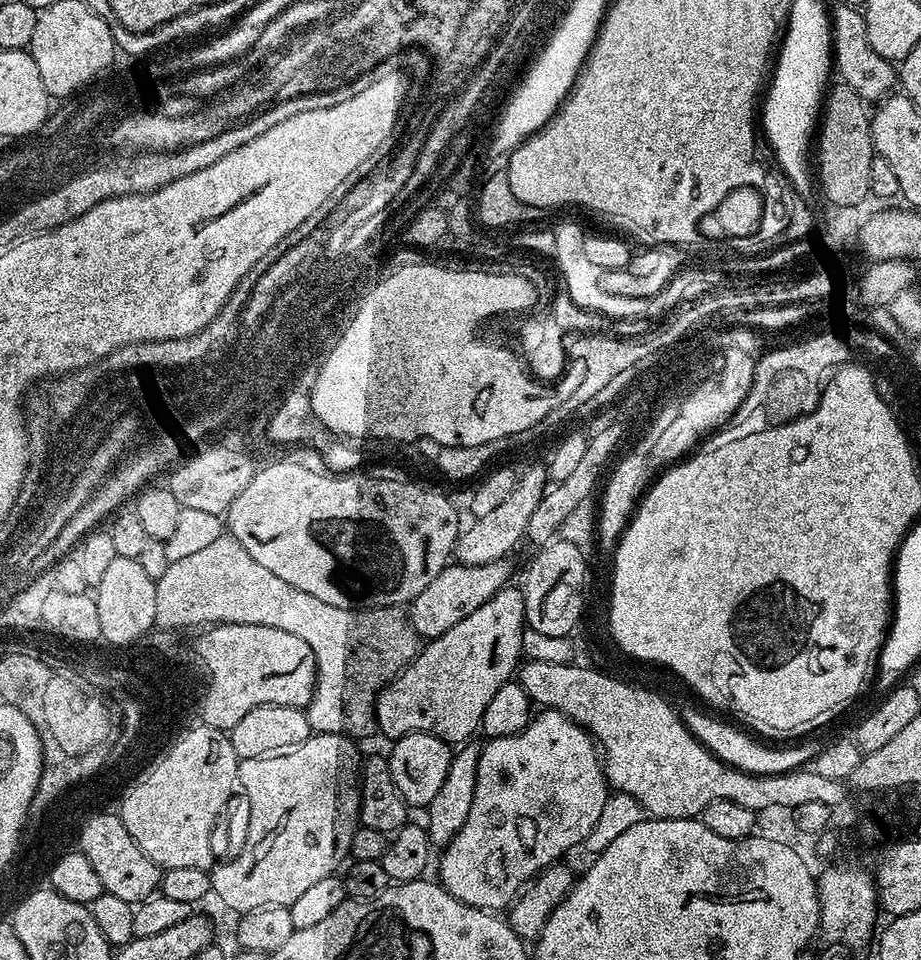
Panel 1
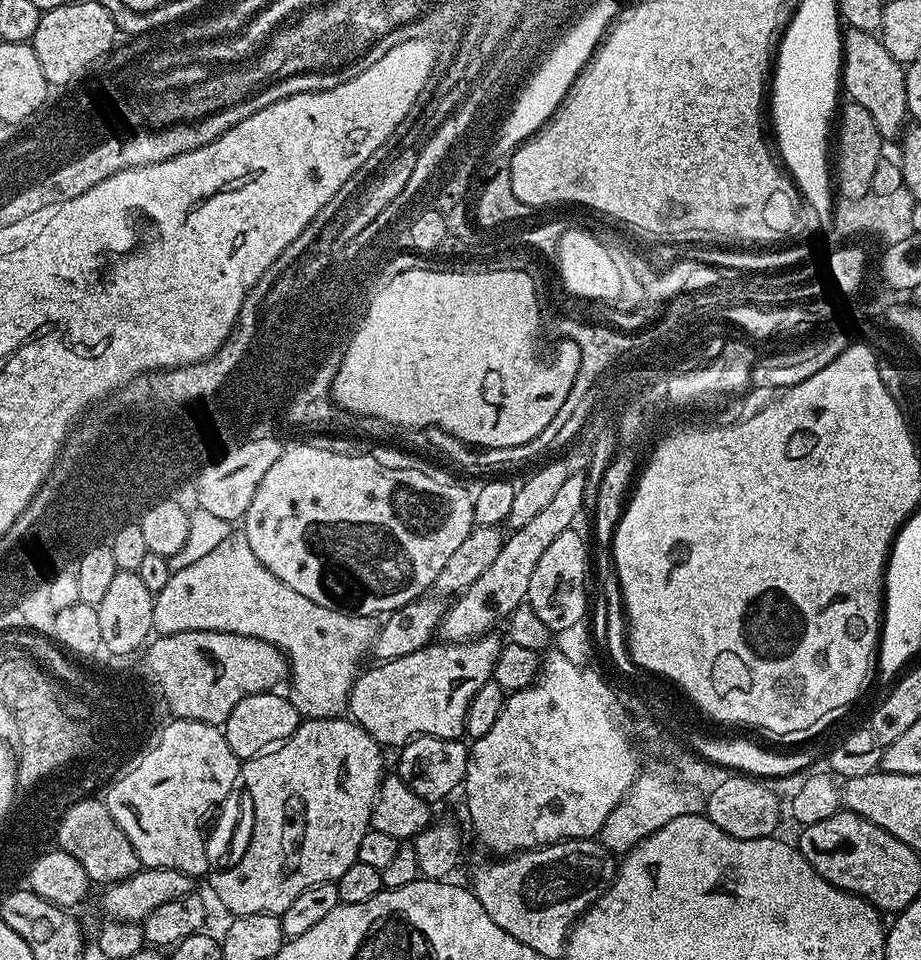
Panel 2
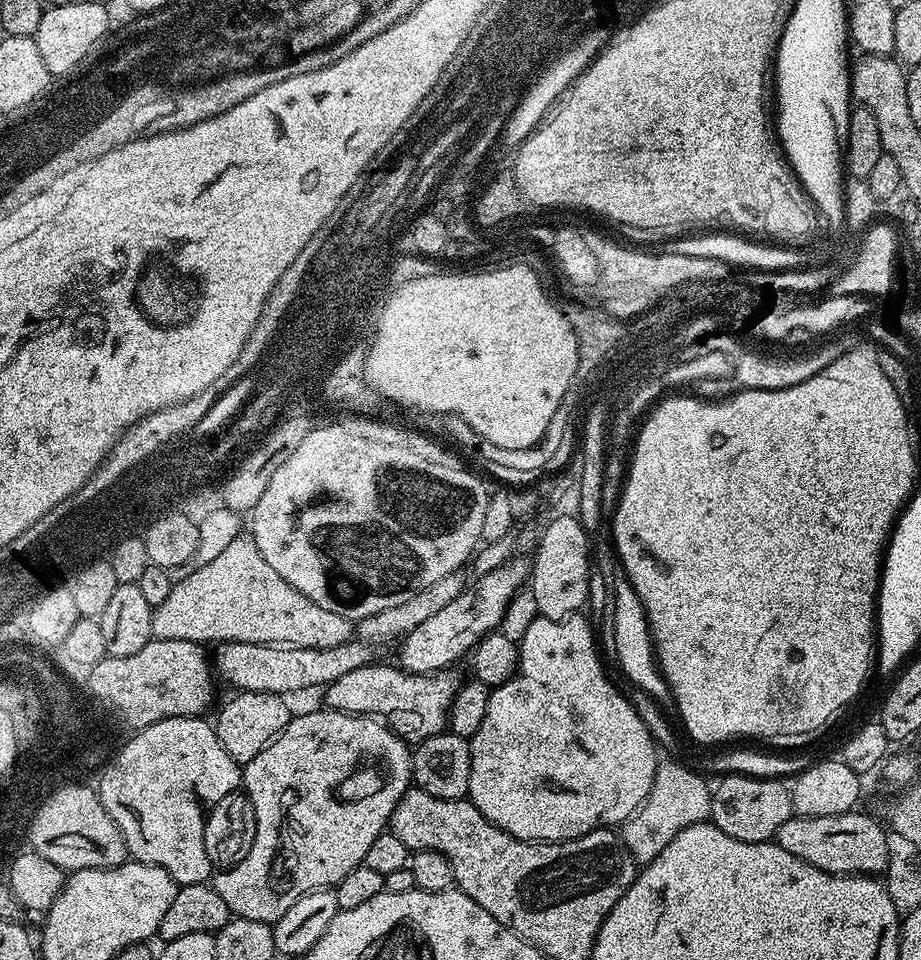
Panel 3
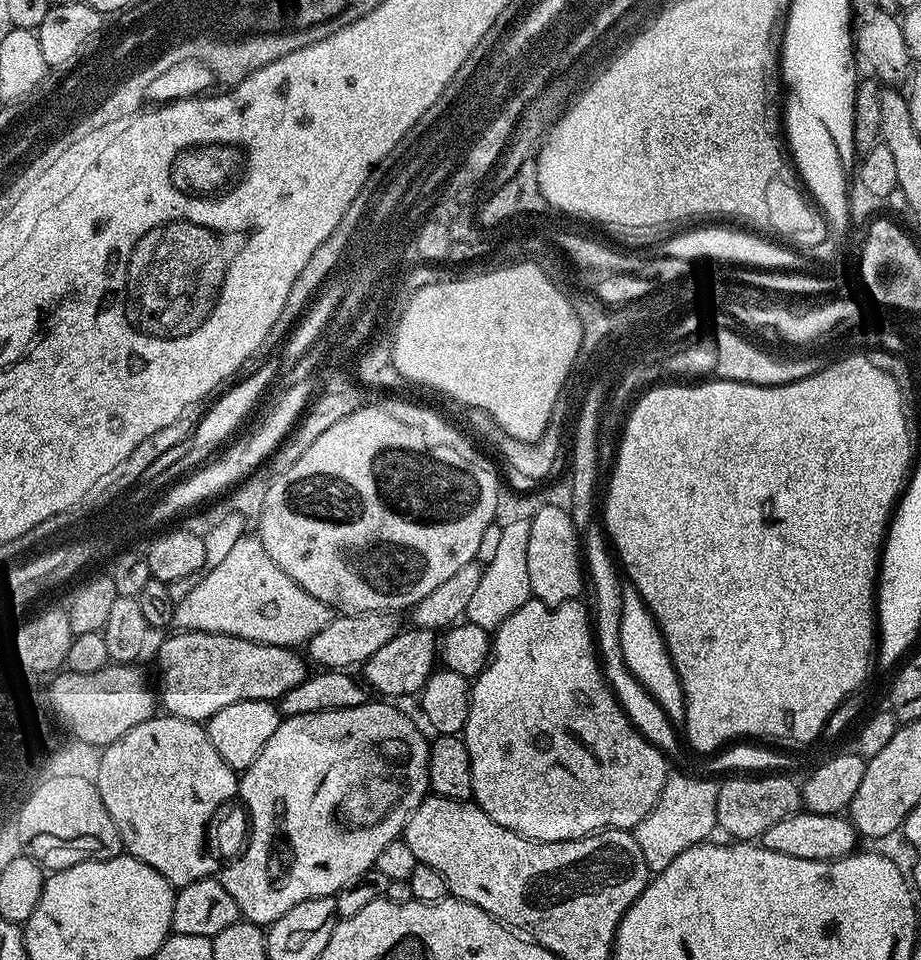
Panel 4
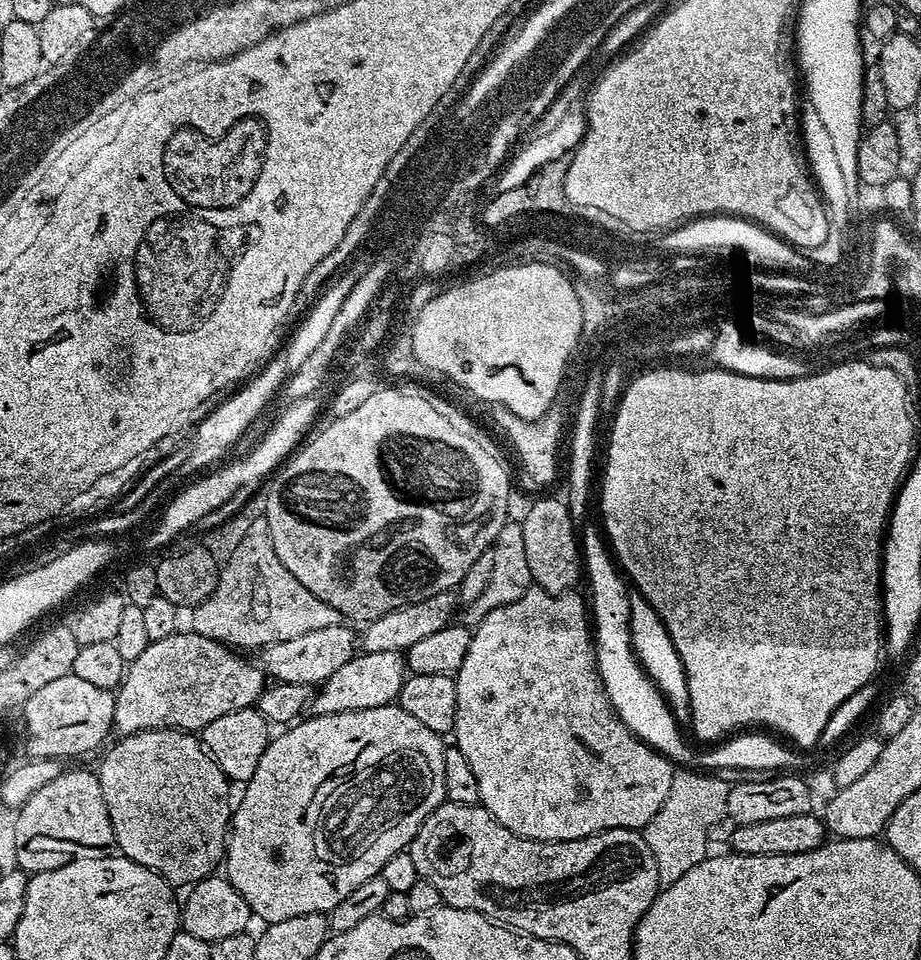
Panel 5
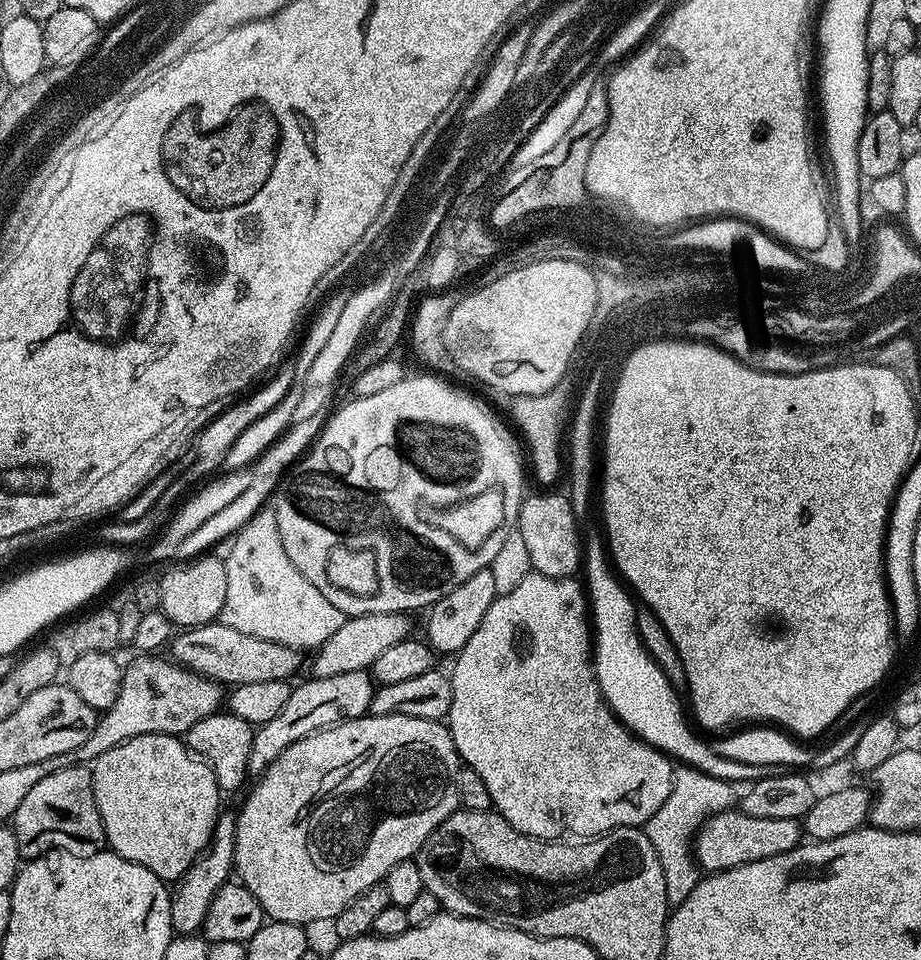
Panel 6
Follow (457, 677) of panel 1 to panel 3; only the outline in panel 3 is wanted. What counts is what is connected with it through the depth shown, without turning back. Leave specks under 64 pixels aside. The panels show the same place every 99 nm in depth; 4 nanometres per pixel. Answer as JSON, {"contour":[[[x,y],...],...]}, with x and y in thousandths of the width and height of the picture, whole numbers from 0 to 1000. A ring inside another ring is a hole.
{"contour":[[[405,690],[393,694],[389,698],[380,698],[380,702],[371,702],[363,710],[358,710],[351,718],[352,729],[362,742],[379,742],[381,746],[402,746],[416,748],[423,755],[427,763],[440,773],[455,773],[465,767],[473,767],[486,758],[486,741],[493,731],[493,723],[497,716],[497,708],[490,703],[490,699],[470,700],[440,700],[438,696],[426,692]]]}

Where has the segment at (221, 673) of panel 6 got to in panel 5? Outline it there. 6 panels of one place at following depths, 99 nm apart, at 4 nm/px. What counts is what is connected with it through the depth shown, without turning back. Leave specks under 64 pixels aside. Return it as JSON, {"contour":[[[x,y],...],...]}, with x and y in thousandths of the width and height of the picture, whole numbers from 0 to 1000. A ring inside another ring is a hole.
{"contour":[[[374,648],[363,652],[350,652],[350,656],[337,656],[325,665],[311,665],[311,669],[288,671],[281,680],[283,683],[280,684],[280,691],[296,709],[346,715],[358,706],[358,702],[363,702],[363,698],[376,694],[376,690],[380,690],[380,685],[388,682],[388,659],[382,659],[377,652],[379,653]]]}

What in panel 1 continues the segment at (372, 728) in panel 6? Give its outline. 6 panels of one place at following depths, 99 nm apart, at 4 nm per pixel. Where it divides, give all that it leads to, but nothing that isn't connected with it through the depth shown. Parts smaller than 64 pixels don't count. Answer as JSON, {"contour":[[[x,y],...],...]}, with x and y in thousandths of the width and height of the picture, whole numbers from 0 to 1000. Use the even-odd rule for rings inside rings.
{"contour":[[[344,763],[322,779],[305,783],[303,788],[271,790],[257,795],[260,820],[263,827],[271,831],[271,866],[258,894],[229,905],[231,934],[236,933],[256,952],[280,948],[280,944],[315,944],[319,935],[325,935],[338,922],[366,907],[369,896],[365,891],[369,883],[371,888],[380,881],[391,852],[389,805],[393,788],[387,784],[387,775],[388,772],[377,766]]]}

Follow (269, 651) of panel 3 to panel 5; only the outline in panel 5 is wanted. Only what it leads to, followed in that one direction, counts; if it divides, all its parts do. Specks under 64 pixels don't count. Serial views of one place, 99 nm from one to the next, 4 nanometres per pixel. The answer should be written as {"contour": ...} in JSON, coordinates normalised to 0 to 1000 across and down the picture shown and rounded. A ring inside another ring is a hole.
{"contour":[[[192,656],[180,665],[162,669],[150,685],[138,689],[130,705],[130,716],[125,718],[122,734],[122,757],[131,768],[148,763],[162,763],[168,758],[190,758],[192,763],[217,764],[232,748],[250,744],[250,740],[271,738],[281,729],[289,716],[289,701],[281,691],[268,688],[268,682],[253,677],[249,672],[229,667],[207,656]]]}

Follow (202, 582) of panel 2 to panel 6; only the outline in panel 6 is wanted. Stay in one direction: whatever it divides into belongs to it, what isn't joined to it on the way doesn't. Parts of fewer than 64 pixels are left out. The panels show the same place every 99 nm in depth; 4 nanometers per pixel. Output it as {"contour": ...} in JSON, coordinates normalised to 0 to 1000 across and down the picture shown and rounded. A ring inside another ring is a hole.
{"contour":[[[287,527],[282,532],[276,534],[261,553],[255,556],[254,573],[250,581],[245,582],[245,627],[241,631],[238,645],[250,651],[254,656],[263,660],[271,660],[276,665],[284,665],[289,669],[298,669],[306,673],[315,673],[327,677],[343,677],[371,650],[376,643],[367,631],[354,627],[350,619],[345,619],[345,610],[338,608],[311,581],[311,573],[306,569],[306,560],[302,556],[302,544],[300,543],[300,531],[295,527]]]}

